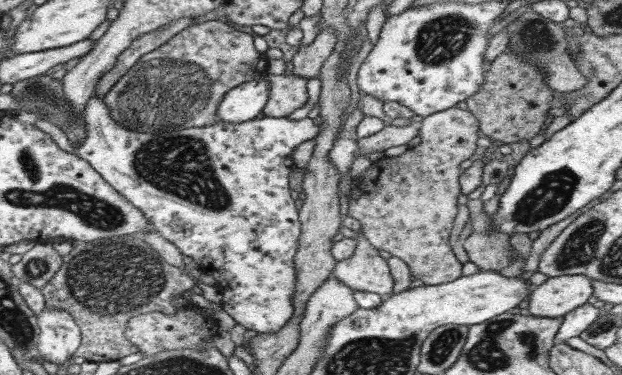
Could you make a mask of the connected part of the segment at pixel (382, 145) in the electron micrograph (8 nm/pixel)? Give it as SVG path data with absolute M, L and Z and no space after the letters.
M411 123L404 127L386 125L380 132L366 138L357 138L356 143L360 147L360 154L374 153L375 151L386 151L392 146L407 144L412 138L419 135L419 125Z

